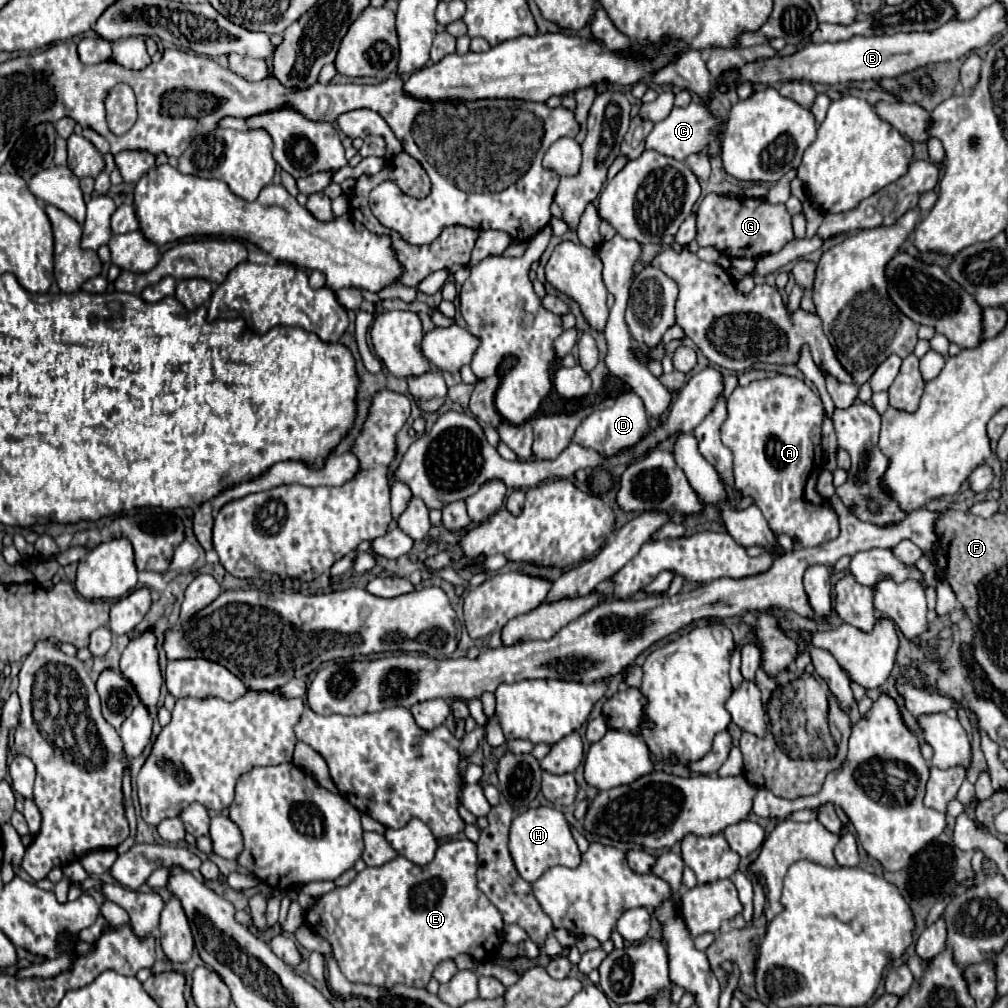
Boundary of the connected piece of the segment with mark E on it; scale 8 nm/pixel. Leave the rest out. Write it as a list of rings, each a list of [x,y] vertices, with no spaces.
[[[456,839],[440,845],[436,857],[426,867],[418,867],[400,855],[382,867],[366,867],[350,885],[338,887],[316,899],[306,911],[306,921],[332,945],[338,967],[350,983],[366,983],[382,989],[394,985],[426,987],[436,965],[452,961],[462,953],[478,963],[490,961],[490,953],[502,943],[504,927],[500,911],[476,885],[476,845],[470,839]]]

